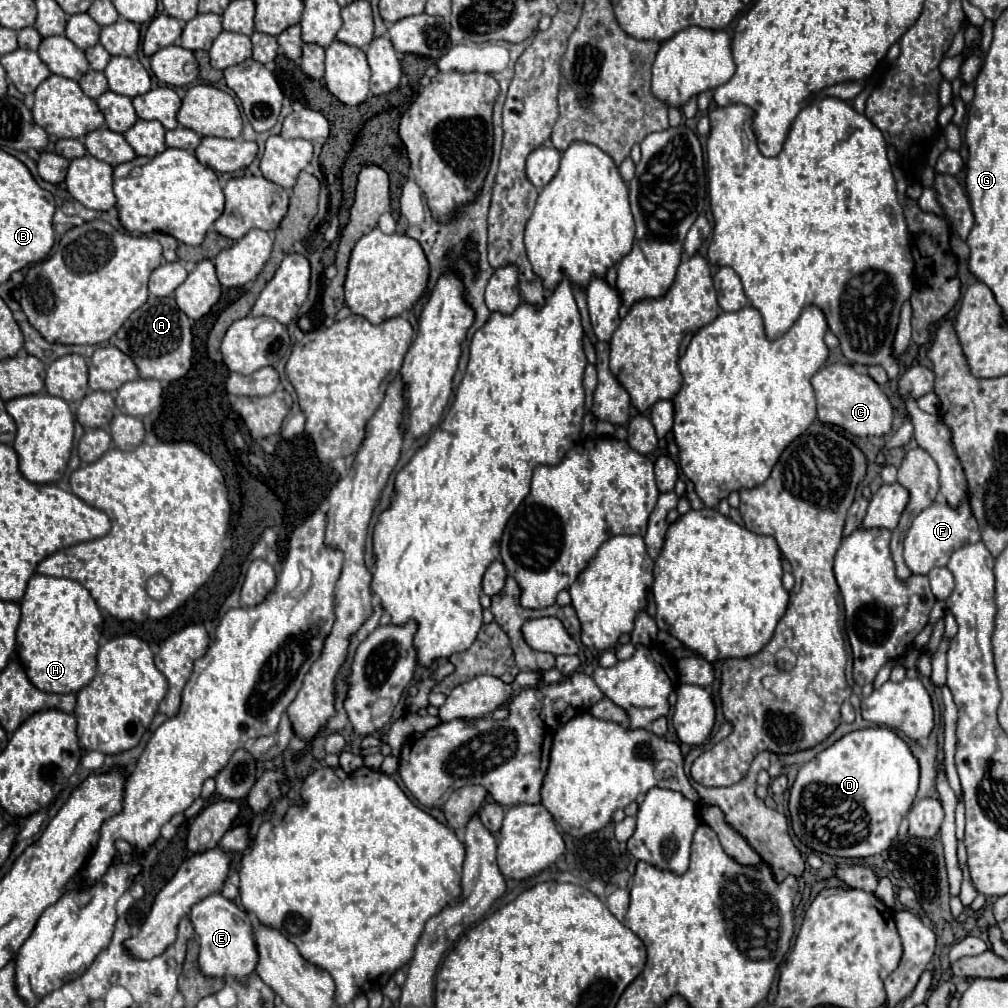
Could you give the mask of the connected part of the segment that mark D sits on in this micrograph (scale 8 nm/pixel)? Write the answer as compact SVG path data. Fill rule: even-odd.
M890 728L856 730L798 770L788 808L794 834L810 850L840 858L868 858L888 850L918 790L918 762Z

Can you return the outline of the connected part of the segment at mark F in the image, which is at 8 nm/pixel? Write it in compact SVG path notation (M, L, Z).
M964 500L958 510L950 508L944 502L934 502L932 506L922 510L914 518L914 522L904 538L904 560L906 560L906 566L914 574L928 574L936 566L946 566L948 558L952 556L952 552L956 548L960 548L960 544L978 542L978 540L980 540L980 530L970 512L968 500Z

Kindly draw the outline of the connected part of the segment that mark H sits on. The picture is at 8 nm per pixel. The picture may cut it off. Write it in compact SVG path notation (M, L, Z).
M34 574L28 580L28 588L20 602L20 608L22 608L22 618L16 630L16 648L28 680L42 692L56 692L56 694L74 692L76 694L80 688L84 688L92 680L96 672L96 652L98 652L96 640L100 638L100 632L102 632L102 614L94 598L76 580Z

